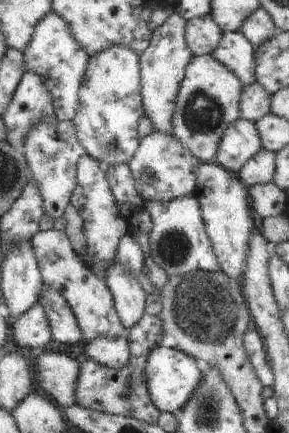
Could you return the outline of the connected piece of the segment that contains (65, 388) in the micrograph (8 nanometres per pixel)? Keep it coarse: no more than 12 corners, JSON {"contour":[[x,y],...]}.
{"contour":[[60,353],[34,359],[38,387],[62,407],[75,403],[80,364]]}

